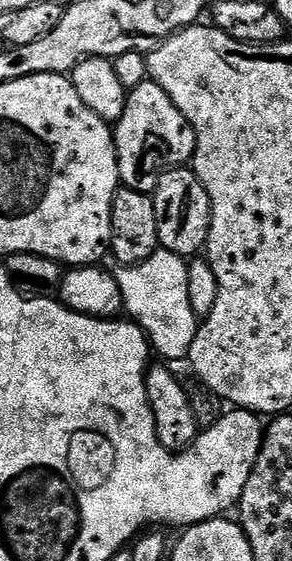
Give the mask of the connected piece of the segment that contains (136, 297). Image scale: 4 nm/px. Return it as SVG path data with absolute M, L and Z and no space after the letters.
M155 250L136 266L120 266L115 271L116 283L122 292L123 313L144 329L151 349L169 363L187 359L190 344L198 329L194 308L190 308L190 288L186 284L188 262L169 250Z

